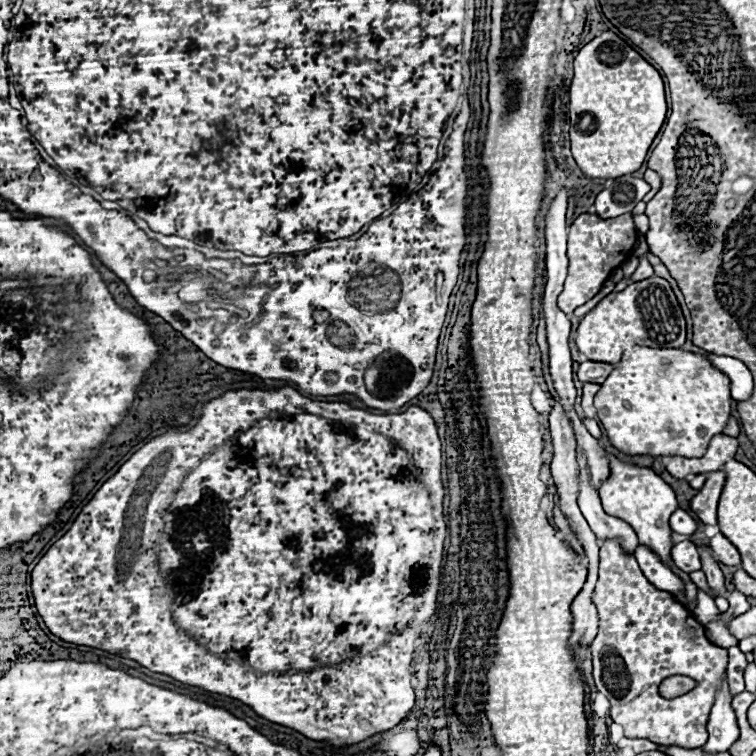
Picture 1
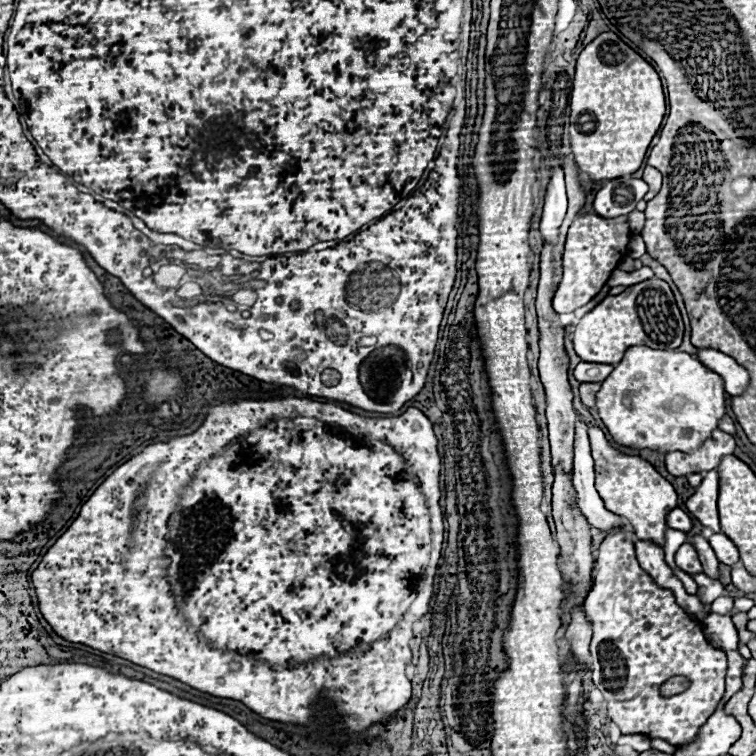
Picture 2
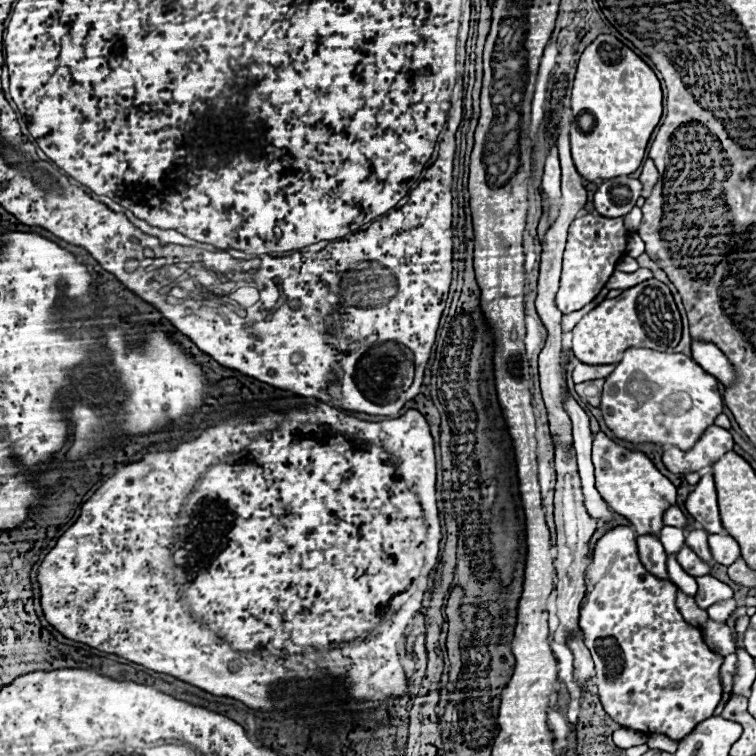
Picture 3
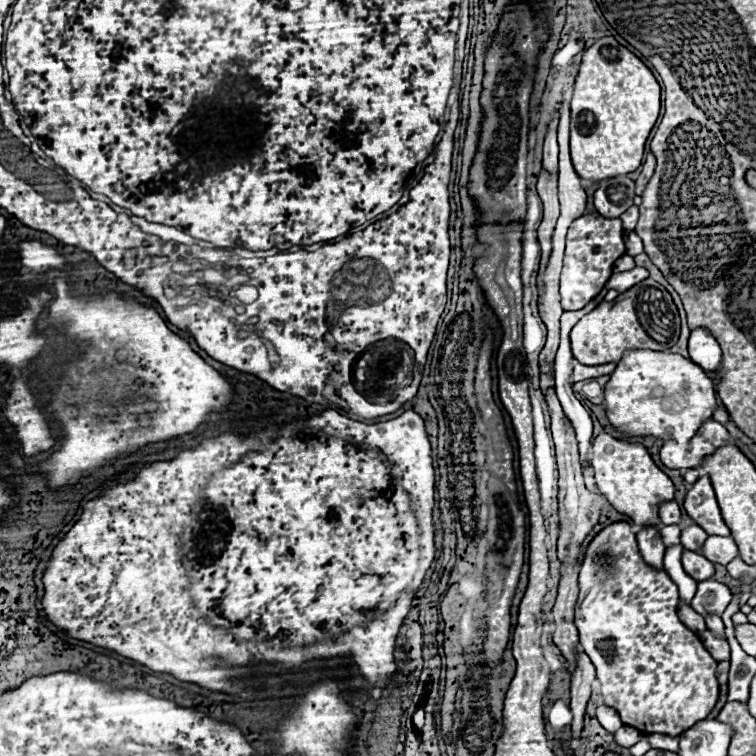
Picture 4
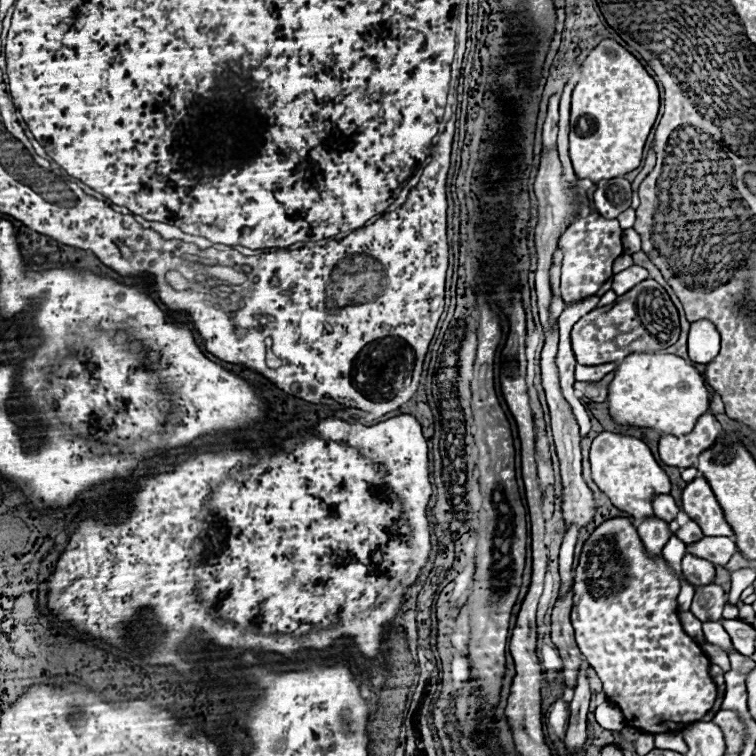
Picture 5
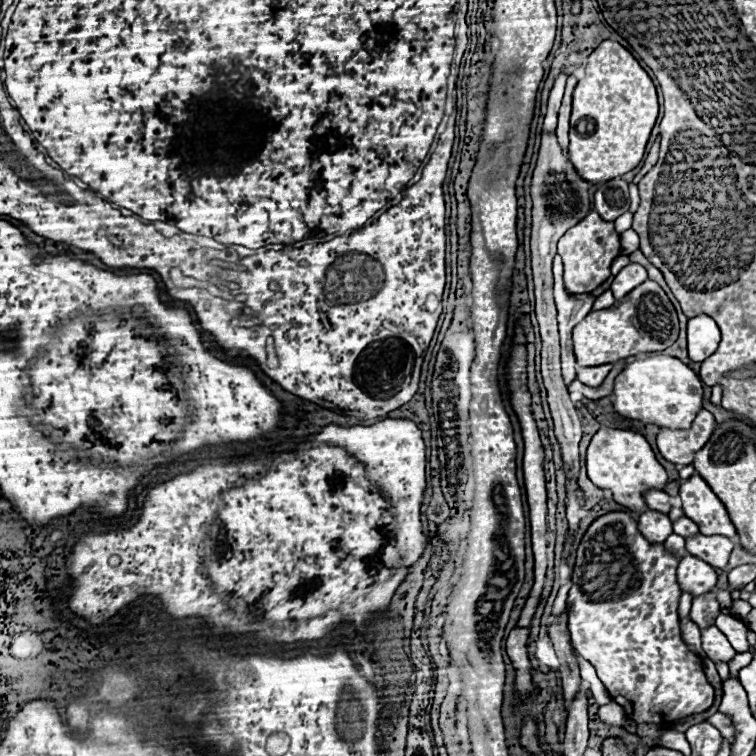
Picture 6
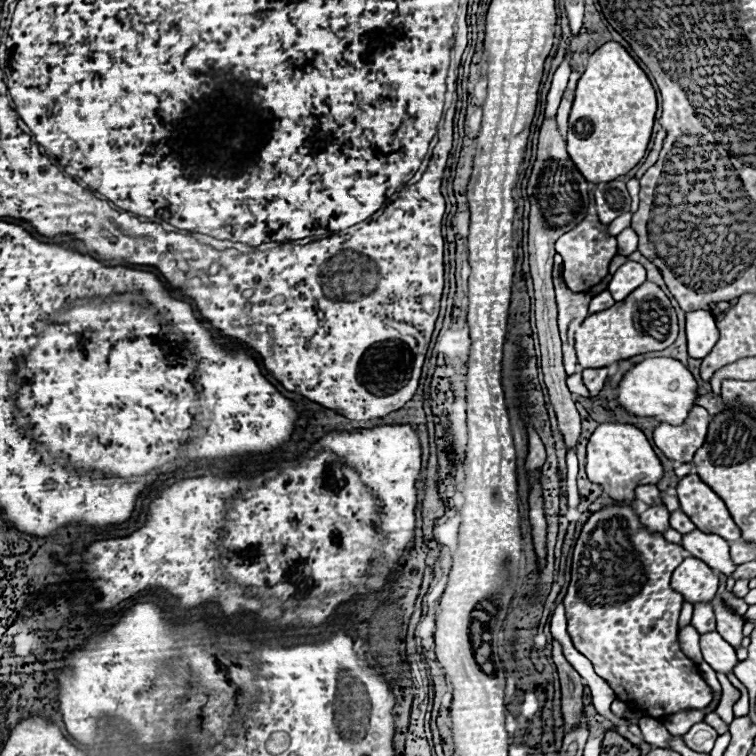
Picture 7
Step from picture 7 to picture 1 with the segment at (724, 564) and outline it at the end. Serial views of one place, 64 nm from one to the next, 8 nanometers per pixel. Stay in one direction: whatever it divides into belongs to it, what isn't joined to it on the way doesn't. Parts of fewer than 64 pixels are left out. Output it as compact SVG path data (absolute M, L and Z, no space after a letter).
M716 534L714 538L710 538L708 544L710 544L714 556L718 558L718 562L722 562L726 566L738 566L740 564L740 554L734 548L734 544L730 544L730 540L726 540L726 536Z

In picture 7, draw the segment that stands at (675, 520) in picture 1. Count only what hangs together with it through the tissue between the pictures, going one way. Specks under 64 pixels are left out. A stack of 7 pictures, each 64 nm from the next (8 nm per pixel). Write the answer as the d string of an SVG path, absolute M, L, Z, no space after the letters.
M646 484L646 486L638 486L636 490L636 500L648 504L648 506L654 506L654 504L662 504L660 500L660 490L654 486L654 484Z

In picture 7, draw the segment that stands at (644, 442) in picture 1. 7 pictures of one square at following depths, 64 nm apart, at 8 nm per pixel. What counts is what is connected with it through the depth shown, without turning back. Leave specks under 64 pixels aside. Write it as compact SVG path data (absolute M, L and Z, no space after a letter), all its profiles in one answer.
M646 358L624 374L618 386L618 402L636 416L654 416L660 422L680 426L688 418L690 406L694 406L696 388L698 384L692 372L676 358Z

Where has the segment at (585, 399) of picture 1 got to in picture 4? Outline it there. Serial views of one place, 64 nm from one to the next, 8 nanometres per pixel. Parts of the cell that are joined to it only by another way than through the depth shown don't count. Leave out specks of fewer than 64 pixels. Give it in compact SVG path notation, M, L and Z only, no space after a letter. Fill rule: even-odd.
M608 376L594 378L594 380L584 380L582 392L578 392L578 394L582 394L584 398L588 398L592 404L602 404L602 402L604 402L604 384L606 384L606 382L608 382ZM596 380L600 380L602 386L600 386Z

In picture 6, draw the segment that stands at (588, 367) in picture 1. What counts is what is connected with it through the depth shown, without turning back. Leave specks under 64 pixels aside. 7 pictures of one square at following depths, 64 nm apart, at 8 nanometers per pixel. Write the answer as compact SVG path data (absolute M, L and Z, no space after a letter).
M602 364L602 366L584 366L584 368L578 368L578 380L584 382L586 386L590 388L598 388L604 378L608 376L612 364Z

